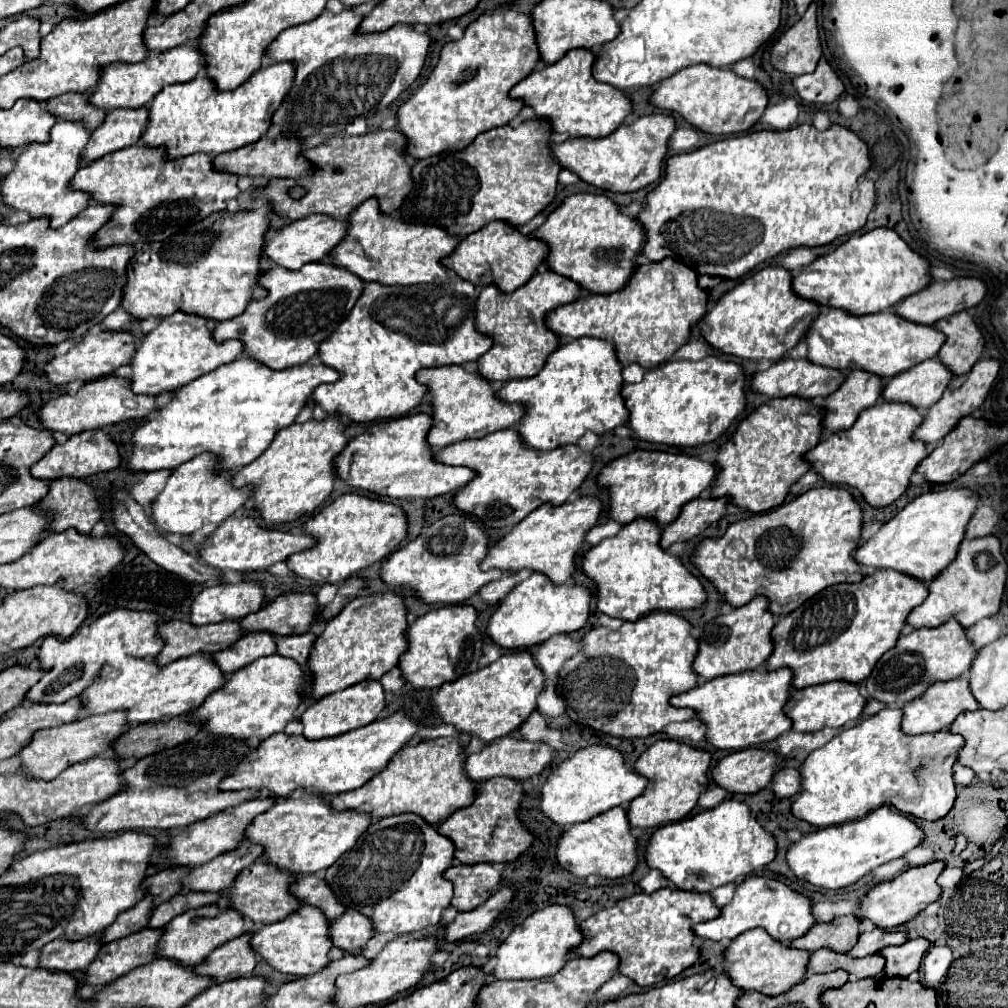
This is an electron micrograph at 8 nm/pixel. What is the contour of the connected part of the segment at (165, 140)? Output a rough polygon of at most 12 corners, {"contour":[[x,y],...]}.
{"contour":[[293,65],[213,91],[169,85],[147,105],[141,141],[167,159],[259,141]]}

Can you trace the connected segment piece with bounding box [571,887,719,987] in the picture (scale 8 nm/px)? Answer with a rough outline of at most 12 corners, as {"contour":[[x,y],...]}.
{"contour":[[659,889],[619,899],[579,925],[571,953],[611,951],[639,987],[699,959],[707,893]]}

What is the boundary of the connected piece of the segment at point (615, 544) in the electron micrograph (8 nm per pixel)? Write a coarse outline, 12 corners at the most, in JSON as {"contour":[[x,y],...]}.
{"contour":[[635,519],[583,553],[601,613],[705,603],[701,581]]}

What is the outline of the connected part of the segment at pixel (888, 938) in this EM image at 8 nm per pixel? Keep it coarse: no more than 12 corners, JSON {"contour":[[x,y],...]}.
{"contour":[[875,927],[861,933],[847,953],[867,957],[883,947],[901,945],[907,933]]}

